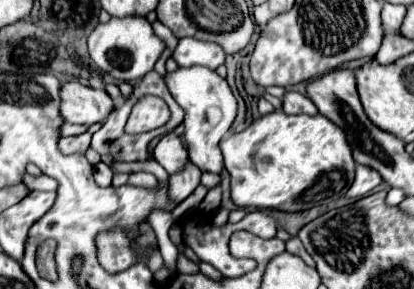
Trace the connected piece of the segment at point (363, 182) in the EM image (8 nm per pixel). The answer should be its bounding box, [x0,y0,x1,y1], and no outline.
[345,165,381,199]

